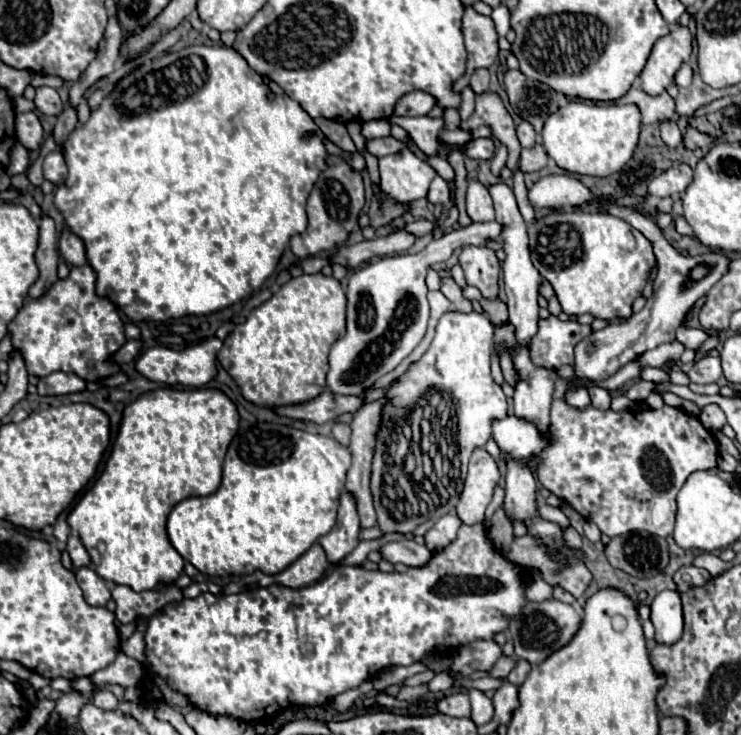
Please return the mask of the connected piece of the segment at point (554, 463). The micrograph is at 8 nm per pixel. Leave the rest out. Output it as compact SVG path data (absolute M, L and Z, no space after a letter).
M558 384L552 410L550 410L550 446L542 454L542 466L536 470L538 480L558 498L566 500L586 520L594 522L600 532L614 538L630 530L646 530L666 538L674 530L676 494L686 478L696 470L708 470L716 466L718 448L710 430L702 422L680 408L664 404L658 410L640 412L614 412L596 410L594 406L578 412L562 404L562 384Z

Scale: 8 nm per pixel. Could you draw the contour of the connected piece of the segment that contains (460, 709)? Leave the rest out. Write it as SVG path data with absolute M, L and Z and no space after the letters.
M466 692L448 694L436 702L436 710L448 716L456 716L456 718L470 716L470 698Z

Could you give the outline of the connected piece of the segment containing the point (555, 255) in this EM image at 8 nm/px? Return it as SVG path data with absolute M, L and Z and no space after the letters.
M554 212L538 218L528 226L530 252L536 270L552 284L560 300L562 312L568 316L592 314L602 320L628 318L632 314L634 300L642 294L650 270L656 266L652 244L630 224L608 214L584 214L584 212Z

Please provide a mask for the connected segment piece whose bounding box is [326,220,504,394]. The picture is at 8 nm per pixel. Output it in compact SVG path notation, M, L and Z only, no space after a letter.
M484 222L458 226L456 230L432 240L418 254L396 254L372 262L348 278L348 332L344 338L334 342L330 350L330 372L328 388L336 394L362 394L378 378L392 372L424 338L430 318L430 306L426 300L426 272L430 266L446 262L456 248L468 244L482 246L486 240L496 240L502 232L500 222Z

